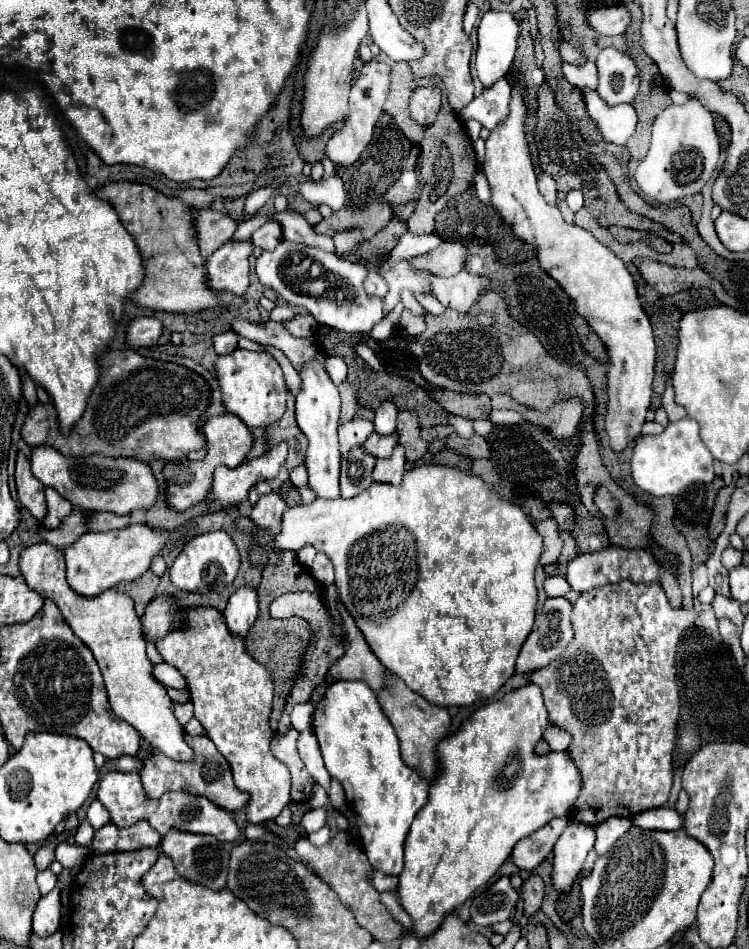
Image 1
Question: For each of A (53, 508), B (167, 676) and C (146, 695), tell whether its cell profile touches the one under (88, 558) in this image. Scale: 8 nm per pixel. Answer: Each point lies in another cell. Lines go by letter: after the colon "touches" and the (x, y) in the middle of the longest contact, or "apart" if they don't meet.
A: apart
B: apart
C: touches (73, 588)

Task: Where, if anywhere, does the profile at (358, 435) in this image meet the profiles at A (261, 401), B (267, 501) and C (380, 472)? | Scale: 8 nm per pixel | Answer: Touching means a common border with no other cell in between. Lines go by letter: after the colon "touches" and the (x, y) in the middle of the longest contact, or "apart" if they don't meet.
A: apart
B: apart
C: apart

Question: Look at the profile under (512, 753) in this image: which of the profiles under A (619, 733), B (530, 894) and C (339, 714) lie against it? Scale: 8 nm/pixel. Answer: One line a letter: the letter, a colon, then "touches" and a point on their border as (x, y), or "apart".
A: touches (581, 779)
B: apart
C: touches (409, 828)

